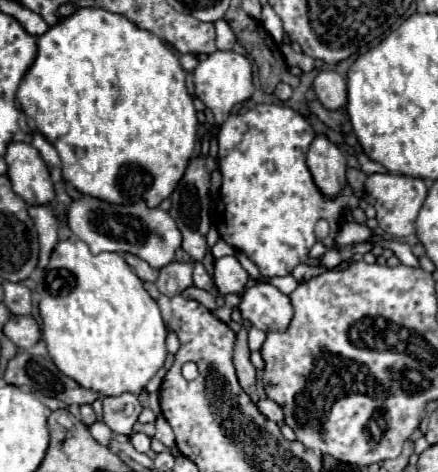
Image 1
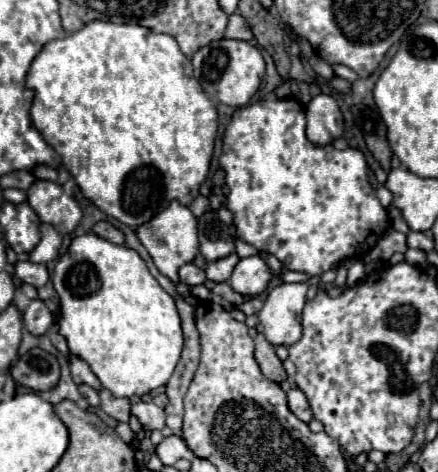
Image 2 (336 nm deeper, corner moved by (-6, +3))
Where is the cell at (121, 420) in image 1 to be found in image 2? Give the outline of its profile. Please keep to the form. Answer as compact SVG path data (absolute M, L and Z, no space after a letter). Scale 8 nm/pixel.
M71 356L69 368L71 368L71 376L73 376L75 384L87 384L87 386L95 388L97 392L101 390L101 382L97 380L97 376L91 372L91 368L83 360L79 360L77 356Z

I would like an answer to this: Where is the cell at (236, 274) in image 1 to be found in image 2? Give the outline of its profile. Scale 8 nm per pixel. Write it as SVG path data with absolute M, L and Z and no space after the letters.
M249 256L237 262L229 278L229 284L235 292L243 296L257 296L267 288L271 278L273 278L273 272L265 264L265 260L261 256Z

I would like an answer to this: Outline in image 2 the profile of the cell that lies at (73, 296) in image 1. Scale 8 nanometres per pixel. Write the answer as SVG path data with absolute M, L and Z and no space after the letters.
M97 234L77 236L55 264L53 288L59 296L59 334L67 340L71 354L85 360L113 396L143 396L167 384L183 350L179 314L175 300L159 286L135 250L111 244Z

